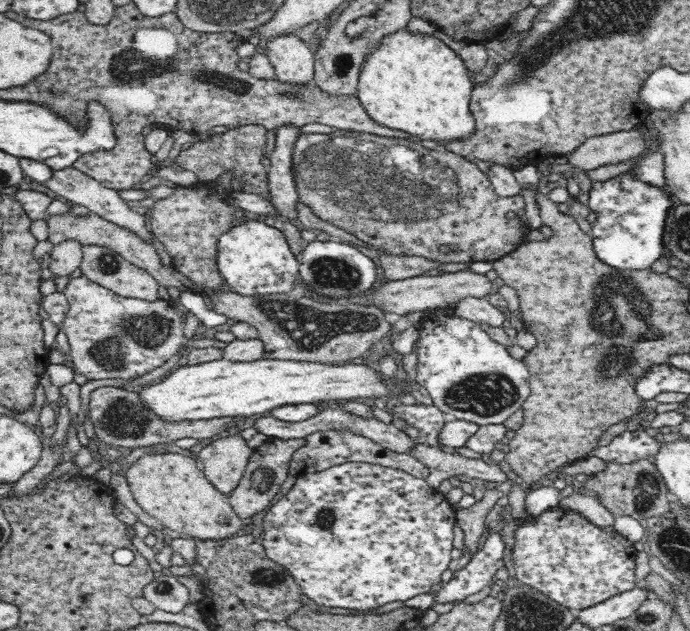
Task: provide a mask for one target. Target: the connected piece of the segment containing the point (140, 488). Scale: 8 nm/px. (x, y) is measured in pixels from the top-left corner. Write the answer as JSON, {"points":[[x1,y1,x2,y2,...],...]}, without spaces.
{"points":[[146,454,126,470,124,477,138,505,165,529,200,541,226,541,243,531,243,520,232,509,228,496,208,481,197,461,189,456]]}

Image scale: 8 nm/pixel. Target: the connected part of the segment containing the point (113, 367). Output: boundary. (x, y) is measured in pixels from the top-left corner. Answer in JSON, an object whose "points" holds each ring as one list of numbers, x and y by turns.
{"points":[[84,275,71,278,63,289,63,293,68,301,68,312,59,324,59,330,62,330,68,338,73,370,84,374,88,380,130,378,138,376,138,374,143,375,162,366,186,341,182,335,185,323,181,321,171,301,159,298,147,301,146,299,123,297,96,282,92,282]]}

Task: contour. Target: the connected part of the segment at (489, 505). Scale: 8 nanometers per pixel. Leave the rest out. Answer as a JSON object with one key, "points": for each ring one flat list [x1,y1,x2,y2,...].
{"points":[[493,489,484,490,484,495,484,499,481,502,476,502,471,508,460,508,455,512,455,526,464,531,464,548,470,553,471,558,479,552,480,537,487,526,486,515,496,506,496,502,505,496,505,493]]}

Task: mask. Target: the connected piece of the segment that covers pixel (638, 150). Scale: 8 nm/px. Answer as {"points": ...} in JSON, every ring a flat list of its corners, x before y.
{"points":[[637,128,594,136,567,153,567,163,584,171,602,166,618,166,620,162,641,156,644,147,643,137]]}

